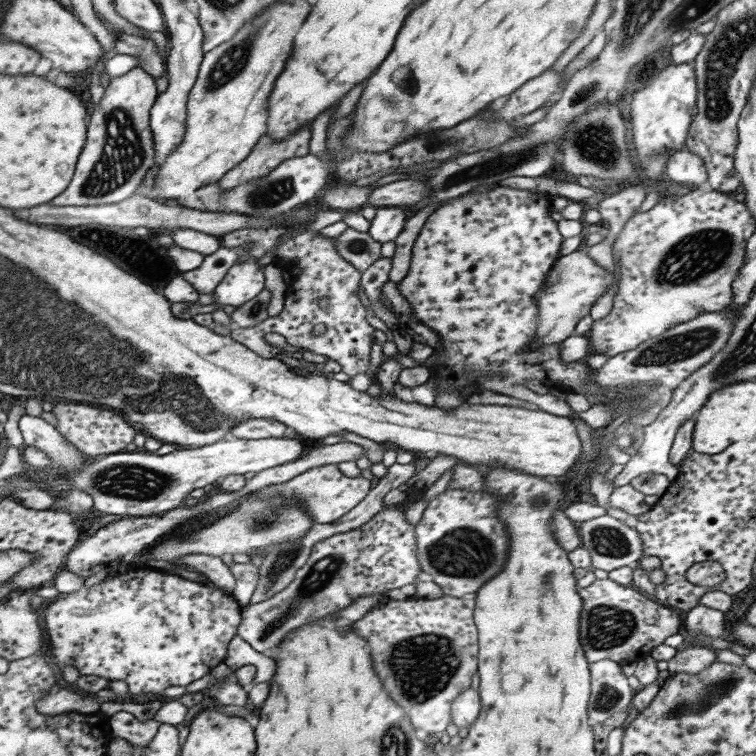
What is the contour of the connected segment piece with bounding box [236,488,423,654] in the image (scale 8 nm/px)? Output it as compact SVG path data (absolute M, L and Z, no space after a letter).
M410 488L409 492L404 502L397 503L399 509L397 504L385 506L365 524L313 544L305 564L295 571L293 580L283 590L263 602L247 604L240 609L241 620L236 635L253 650L266 654L285 634L311 620L316 621L327 614L327 610L335 612L359 596L381 595L386 590L415 583L417 573L421 571L417 562L415 526L405 519L404 508L418 501L423 491Z

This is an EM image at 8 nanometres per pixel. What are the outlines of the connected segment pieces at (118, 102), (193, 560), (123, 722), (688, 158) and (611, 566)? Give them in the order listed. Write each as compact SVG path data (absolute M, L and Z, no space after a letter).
M137 66L121 76L111 77L104 88L101 101L91 110L89 124L87 124L87 142L77 158L75 174L73 174L69 186L57 198L53 198L53 202L49 202L49 204L63 207L88 207L124 201L135 193L143 176L153 166L151 163L153 162L153 135L149 129L149 111L158 95L154 78L143 68Z
M185 554L181 556L181 562L192 566L202 573L215 586L225 592L230 592L235 588L235 579L218 556L207 556L207 554Z
M115 712L112 717L106 719L108 730L112 737L127 740L131 745L143 747L153 739L160 726L159 721L148 719L139 721L129 712Z
M685 146L667 160L665 172L673 182L685 186L699 188L707 183L707 173L701 158L689 152Z
M605 514L585 520L576 524L575 527L582 547L589 552L591 566L597 570L609 572L622 566L633 566L643 556L643 544L639 534L611 515Z

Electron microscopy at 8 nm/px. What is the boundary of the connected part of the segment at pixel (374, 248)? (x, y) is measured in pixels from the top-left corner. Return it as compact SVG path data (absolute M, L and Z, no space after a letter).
M351 228L334 238L336 252L358 271L365 270L379 260L381 245L380 242L373 241L369 234Z

